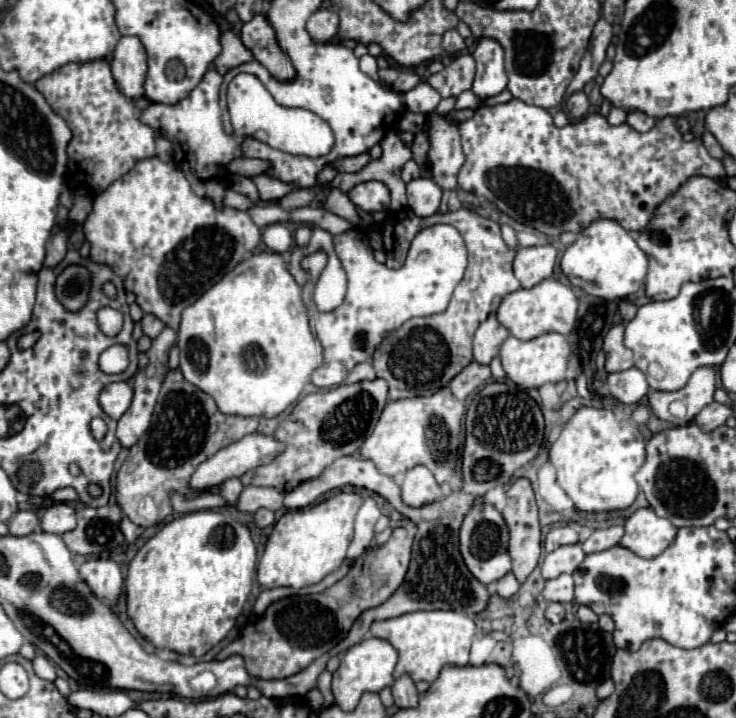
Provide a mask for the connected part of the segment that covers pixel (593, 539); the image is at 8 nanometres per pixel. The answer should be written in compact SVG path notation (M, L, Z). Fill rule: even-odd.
M615 524L615 526L607 526L607 528L599 528L595 530L583 544L583 552L585 554L591 554L591 552L601 552L601 550L607 550L607 548L613 548L621 542L623 538L623 526Z

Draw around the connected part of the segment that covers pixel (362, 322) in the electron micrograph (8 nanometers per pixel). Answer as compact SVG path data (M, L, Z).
M435 224L421 230L411 242L405 264L397 270L387 268L373 258L371 246L359 230L333 236L333 244L347 272L347 296L333 312L319 312L319 318L311 322L311 330L321 340L325 352L323 366L311 376L311 382L319 388L341 384L351 368L359 362L371 360L383 338L397 330L405 320L443 312L467 268L465 242L449 224Z

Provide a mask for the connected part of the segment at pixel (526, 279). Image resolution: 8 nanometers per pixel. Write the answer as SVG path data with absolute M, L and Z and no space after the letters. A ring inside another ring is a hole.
M551 244L519 248L513 262L513 272L523 288L533 288L553 274L555 262L557 250Z

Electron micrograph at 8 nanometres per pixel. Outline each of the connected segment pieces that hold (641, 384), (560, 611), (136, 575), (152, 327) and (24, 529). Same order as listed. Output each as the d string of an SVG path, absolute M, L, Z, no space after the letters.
M629 368L607 376L607 392L621 404L637 404L649 394L649 384L641 370Z
M549 604L547 612L545 612L545 618L551 620L553 624L561 622L561 620L565 618L565 608L563 608L563 604Z
M199 510L167 522L153 538L149 538L129 564L125 578L127 614L137 632L155 648L175 650L201 658L219 644L235 626L245 600L251 592L257 568L257 548L247 526L233 520L227 512Z
M145 314L143 320L141 320L141 324L143 324L145 336L149 336L149 338L157 338L157 336L161 334L163 326L165 326L165 324L163 324L159 318L155 318L153 314Z
M21 510L9 520L9 534L13 534L13 536L27 536L27 534L35 532L37 526L39 526L39 520L37 520L35 512Z

